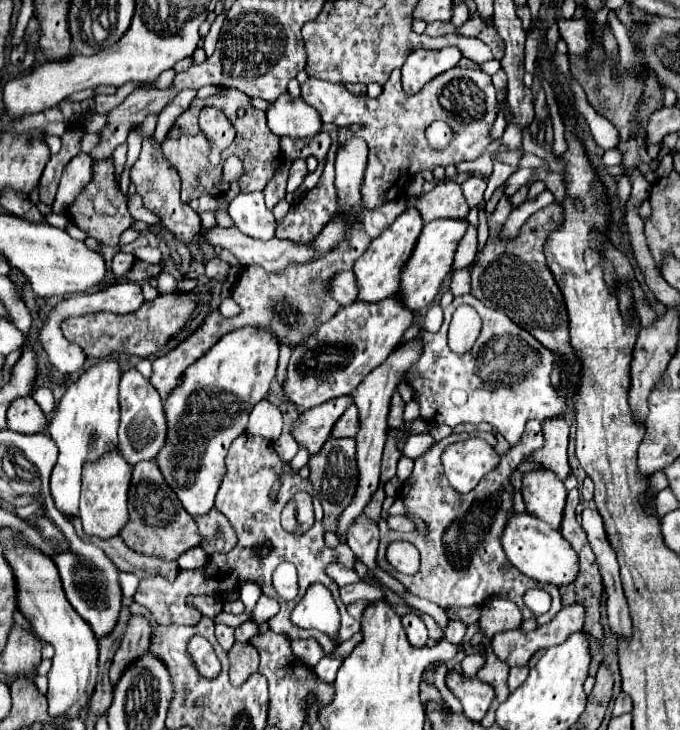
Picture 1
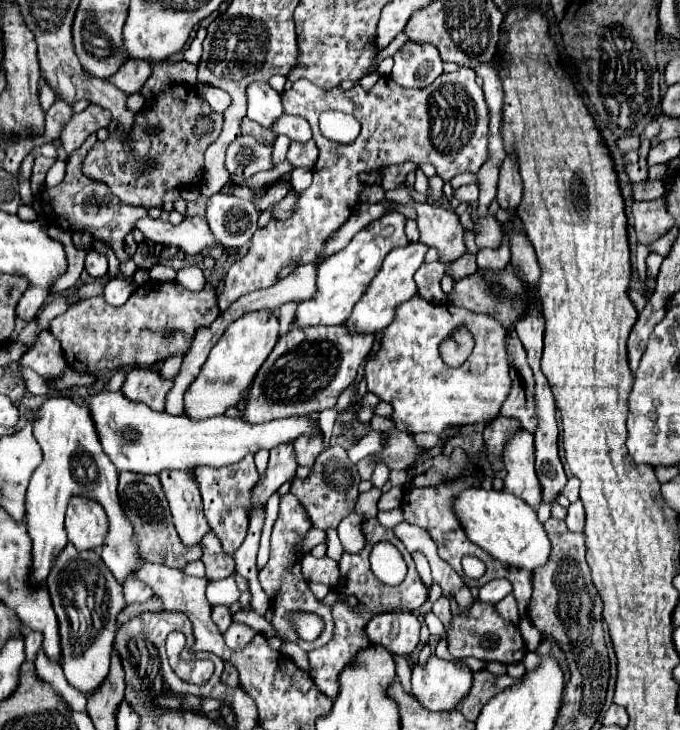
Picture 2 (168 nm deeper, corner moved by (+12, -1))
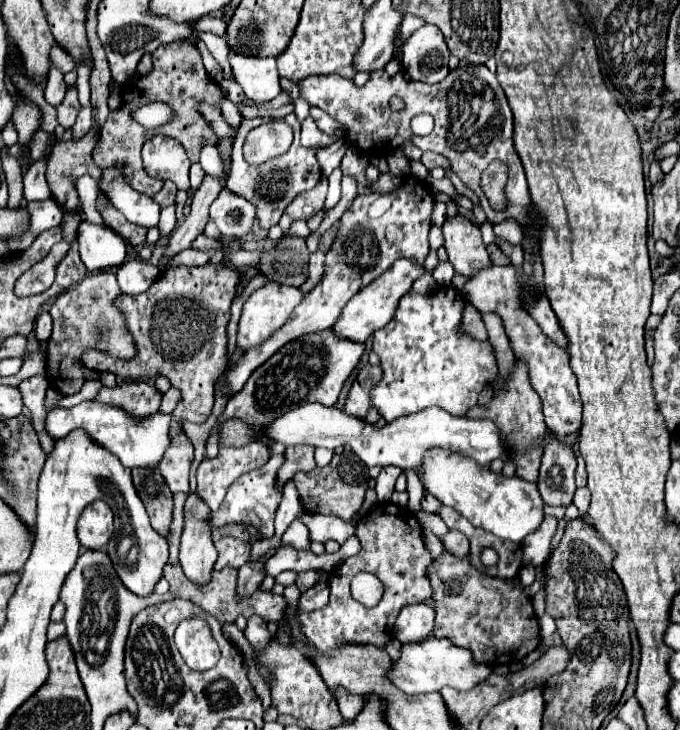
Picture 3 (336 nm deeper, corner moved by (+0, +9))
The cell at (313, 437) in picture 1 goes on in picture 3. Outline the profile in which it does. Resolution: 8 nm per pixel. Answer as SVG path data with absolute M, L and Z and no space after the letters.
M272 455L264 467L244 473L240 479L236 479L220 509L210 513L210 527L218 529L226 525L252 525L264 539L270 539L274 535L274 515L282 499L282 495L276 491L276 469L282 463L282 455Z

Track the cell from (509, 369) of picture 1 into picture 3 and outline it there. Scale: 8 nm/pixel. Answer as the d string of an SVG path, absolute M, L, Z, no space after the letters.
M440 287L440 289L432 291L430 295L420 295L416 291L408 291L400 299L392 321L372 335L372 349L380 357L382 379L370 391L370 405L374 409L378 409L380 417L386 423L390 423L398 417L418 413L432 405L436 405L452 415L464 417L466 411L476 405L478 393L482 391L482 387L486 387L488 383L492 383L496 379L498 363L496 363L490 343L488 341L480 343L460 329L462 313L464 313L464 297L454 287Z

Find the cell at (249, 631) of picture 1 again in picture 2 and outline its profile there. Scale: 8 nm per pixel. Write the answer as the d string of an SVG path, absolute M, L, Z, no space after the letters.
M232 623L232 625L228 627L228 631L224 633L224 641L226 641L226 645L228 645L230 649L240 651L240 649L244 649L244 647L252 641L254 635L256 635L256 631L252 631L252 627L240 625L240 623Z

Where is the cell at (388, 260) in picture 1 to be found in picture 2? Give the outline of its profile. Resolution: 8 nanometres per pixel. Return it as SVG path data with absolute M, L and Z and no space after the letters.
M398 211L386 213L384 217L372 221L360 233L356 233L352 237L352 241L348 243L348 247L344 247L342 251L324 259L324 263L320 263L320 267L318 267L318 293L314 295L314 299L308 299L298 305L296 325L308 327L308 325L344 323L350 317L354 305L366 293L366 289L372 283L372 279L376 277L376 273L380 271L382 261L388 255L388 251L392 247L400 247L400 245L408 243L406 235L404 235L404 221L406 221L406 217Z

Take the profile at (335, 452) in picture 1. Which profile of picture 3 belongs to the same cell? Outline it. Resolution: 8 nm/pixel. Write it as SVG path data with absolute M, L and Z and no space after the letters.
M340 449L326 467L316 467L308 473L296 473L294 485L300 493L300 501L306 513L320 513L320 515L332 513L344 521L350 521L364 503L368 479L370 479L368 467L352 451Z

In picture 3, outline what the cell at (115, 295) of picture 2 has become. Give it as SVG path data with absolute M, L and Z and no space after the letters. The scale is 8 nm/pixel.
M138 259L124 261L116 271L118 285L120 285L122 293L128 293L128 295L144 293L156 281L158 275L160 275L160 271L156 265L152 265L148 261L138 261Z

